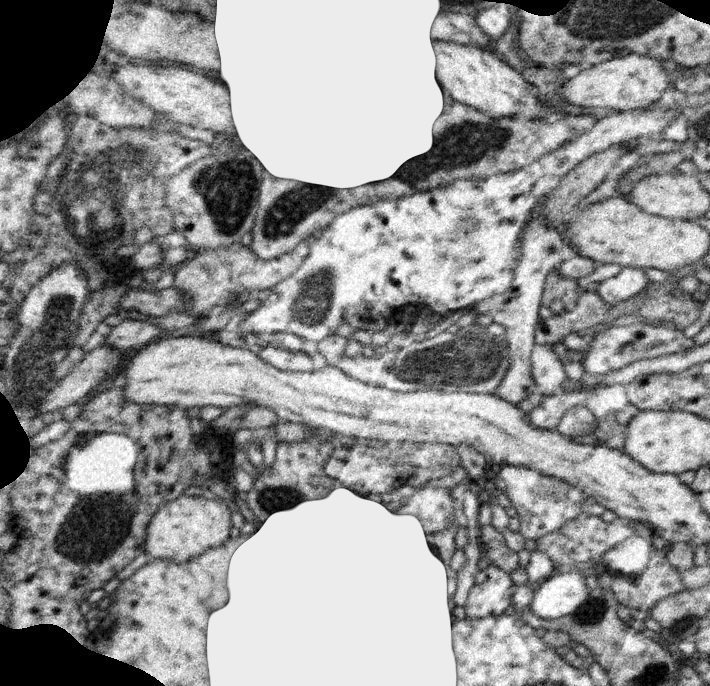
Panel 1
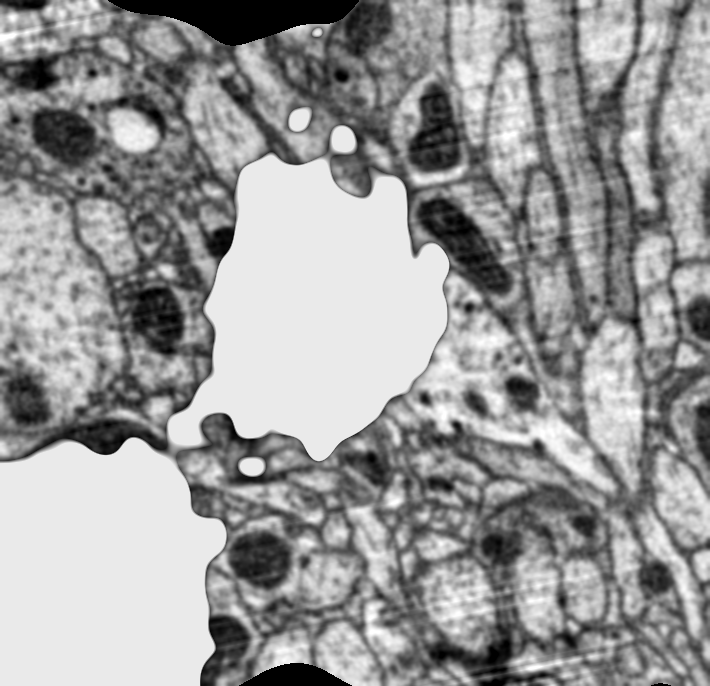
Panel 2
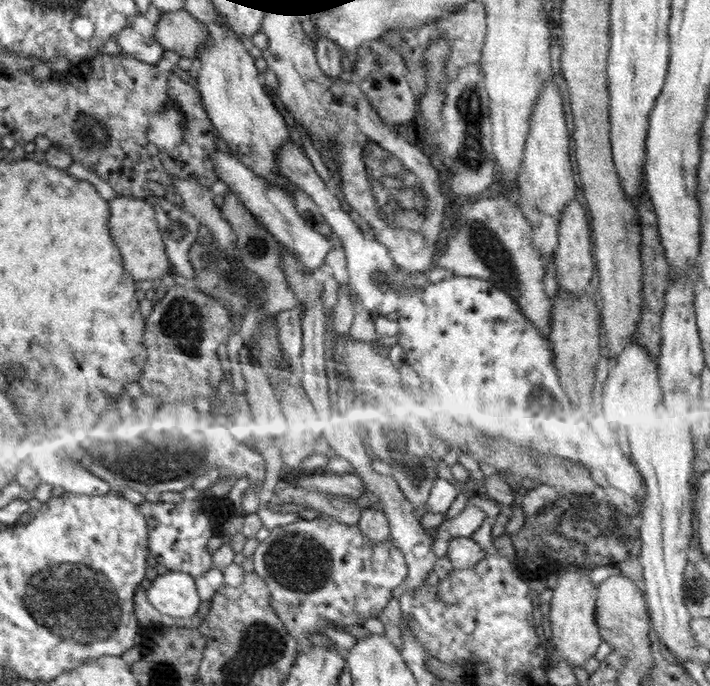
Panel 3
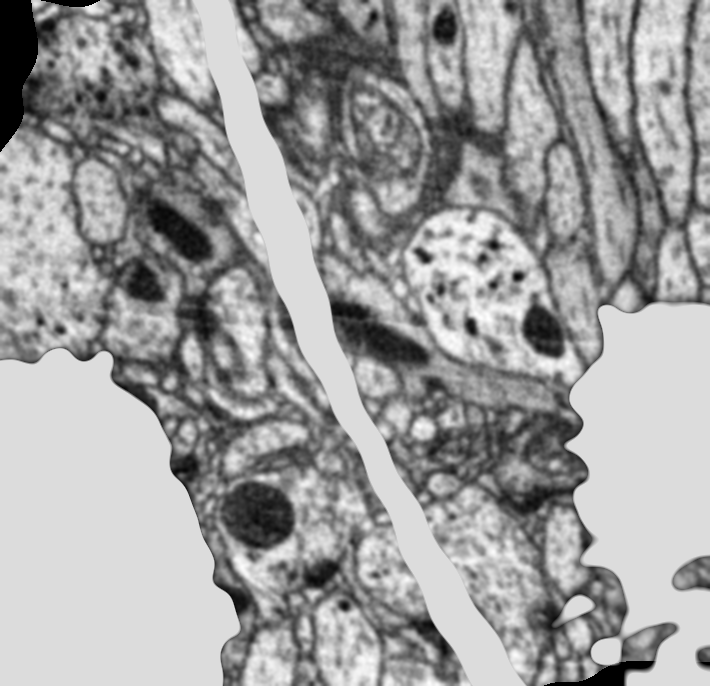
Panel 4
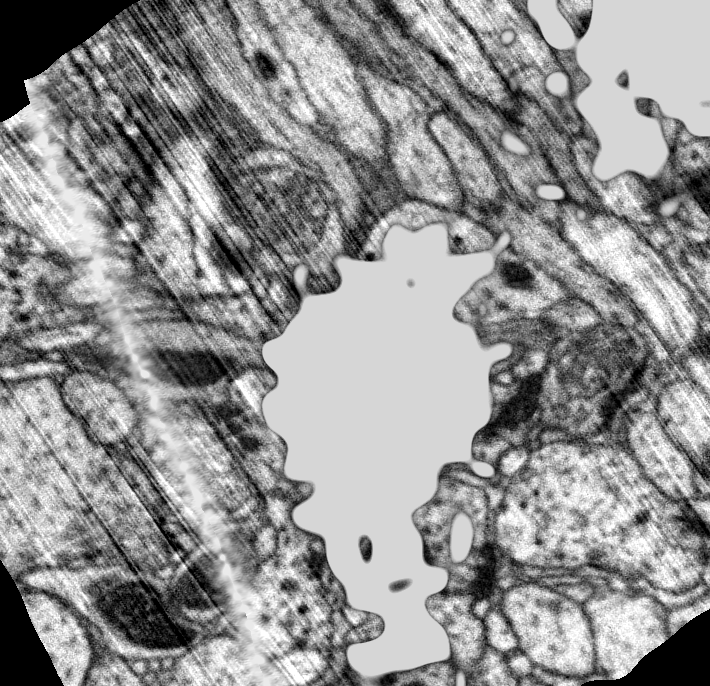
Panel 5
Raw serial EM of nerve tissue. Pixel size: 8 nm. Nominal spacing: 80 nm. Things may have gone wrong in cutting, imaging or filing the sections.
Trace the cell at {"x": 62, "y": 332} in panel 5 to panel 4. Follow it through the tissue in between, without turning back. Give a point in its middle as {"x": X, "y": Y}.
{"x": 152, "y": 148}

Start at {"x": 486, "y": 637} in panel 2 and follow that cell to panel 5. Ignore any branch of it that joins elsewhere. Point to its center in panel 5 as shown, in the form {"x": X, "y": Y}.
{"x": 572, "y": 505}

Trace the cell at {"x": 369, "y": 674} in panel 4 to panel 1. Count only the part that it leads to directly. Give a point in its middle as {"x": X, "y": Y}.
{"x": 662, "y": 442}

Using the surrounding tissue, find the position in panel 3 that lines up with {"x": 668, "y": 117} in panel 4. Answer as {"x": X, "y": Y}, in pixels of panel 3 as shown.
{"x": 684, "y": 198}

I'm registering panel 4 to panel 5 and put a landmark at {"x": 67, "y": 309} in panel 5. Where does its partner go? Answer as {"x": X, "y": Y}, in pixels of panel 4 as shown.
{"x": 132, "y": 102}

